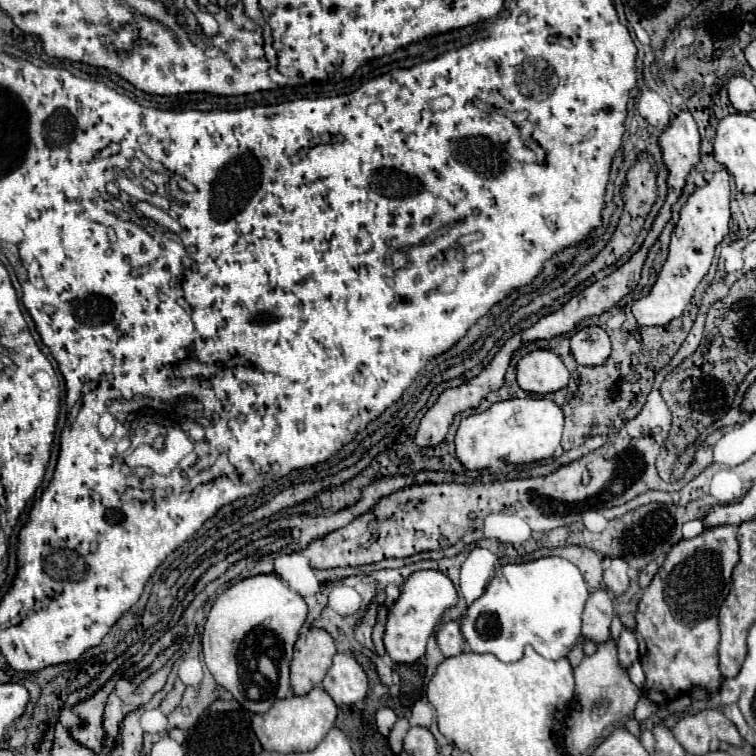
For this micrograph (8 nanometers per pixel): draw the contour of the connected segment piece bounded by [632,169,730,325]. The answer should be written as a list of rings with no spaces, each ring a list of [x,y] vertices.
[[[726,169],[716,171],[712,179],[704,187],[698,187],[684,203],[680,211],[680,219],[672,231],[668,257],[658,273],[656,283],[652,285],[646,297],[638,299],[632,305],[632,315],[638,321],[638,325],[666,325],[674,317],[680,317],[684,307],[690,303],[696,285],[702,281],[702,277],[710,269],[716,245],[728,233],[728,223],[730,223],[730,209],[728,209],[730,185],[728,181],[730,181],[730,175]]]

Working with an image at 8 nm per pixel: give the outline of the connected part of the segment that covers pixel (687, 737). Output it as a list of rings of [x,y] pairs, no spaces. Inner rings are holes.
[[[704,709],[700,713],[684,715],[672,731],[686,753],[692,755],[708,753],[712,739],[720,739],[732,745],[744,745],[736,725],[718,709]]]

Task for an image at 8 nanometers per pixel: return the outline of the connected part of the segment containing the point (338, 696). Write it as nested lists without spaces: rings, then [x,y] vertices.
[[[336,653],[322,687],[336,701],[336,705],[352,705],[366,697],[368,677],[352,655]]]

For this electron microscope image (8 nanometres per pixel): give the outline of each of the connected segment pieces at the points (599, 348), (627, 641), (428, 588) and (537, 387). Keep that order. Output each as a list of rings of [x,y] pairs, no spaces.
[[[590,325],[570,337],[570,351],[580,365],[602,365],[610,355],[610,339],[604,329]]]
[[[622,629],[618,641],[618,659],[624,667],[630,667],[632,661],[638,659],[638,641],[632,629]]]
[[[436,569],[416,571],[412,573],[400,591],[400,597],[390,605],[386,629],[384,629],[384,647],[392,661],[396,663],[414,663],[426,651],[426,643],[434,633],[436,623],[440,621],[442,613],[458,601],[456,589],[446,573]]]
[[[534,349],[526,353],[516,365],[516,379],[524,391],[530,393],[554,393],[568,385],[568,369],[562,357],[552,349]]]

